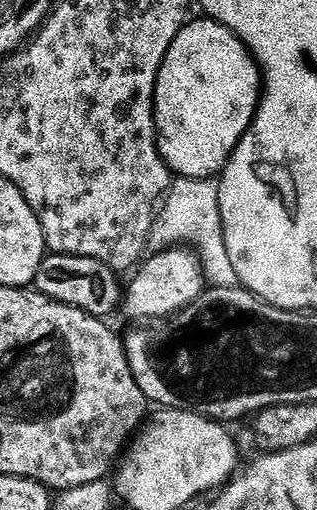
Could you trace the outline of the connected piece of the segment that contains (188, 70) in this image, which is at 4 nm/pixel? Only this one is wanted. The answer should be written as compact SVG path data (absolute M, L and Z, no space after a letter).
M199 17L195 23L194 20L187 22L176 41L172 41L160 65L154 90L154 127L158 130L158 148L171 172L184 179L221 176L231 153L252 125L263 90L258 62L227 27L205 17Z

